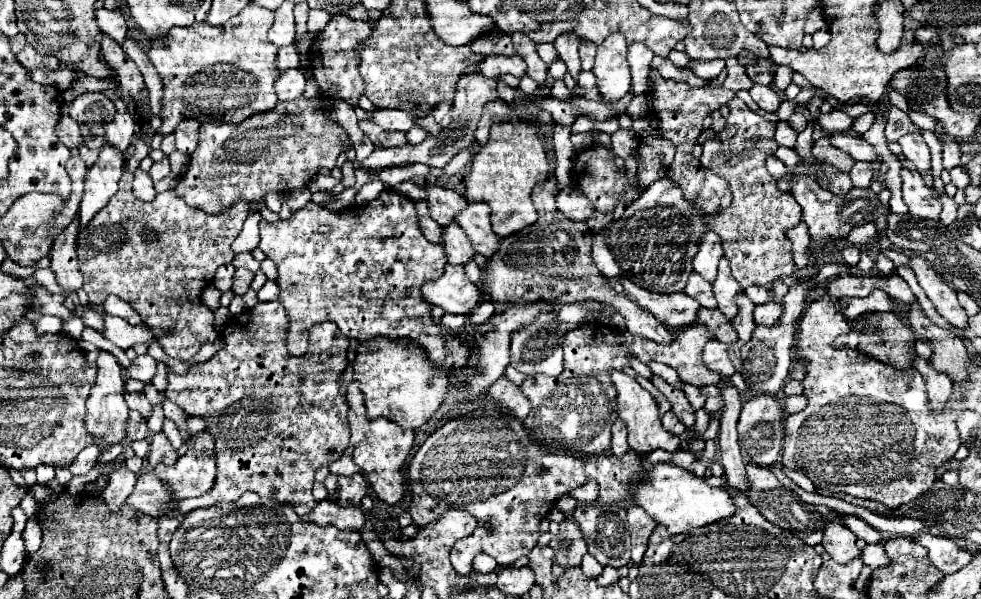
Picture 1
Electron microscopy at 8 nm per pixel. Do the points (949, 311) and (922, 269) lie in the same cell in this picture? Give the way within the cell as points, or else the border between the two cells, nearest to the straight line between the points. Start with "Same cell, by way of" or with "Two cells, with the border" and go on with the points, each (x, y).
Same cell, by way of (947, 311)

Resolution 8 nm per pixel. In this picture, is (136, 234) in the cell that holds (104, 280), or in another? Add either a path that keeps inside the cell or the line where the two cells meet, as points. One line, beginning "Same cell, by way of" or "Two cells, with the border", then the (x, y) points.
Same cell, by way of (115, 253)

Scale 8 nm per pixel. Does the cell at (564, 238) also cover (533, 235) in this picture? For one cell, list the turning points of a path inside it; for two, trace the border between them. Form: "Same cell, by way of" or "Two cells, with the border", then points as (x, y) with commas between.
Same cell, by way of (560, 246)

